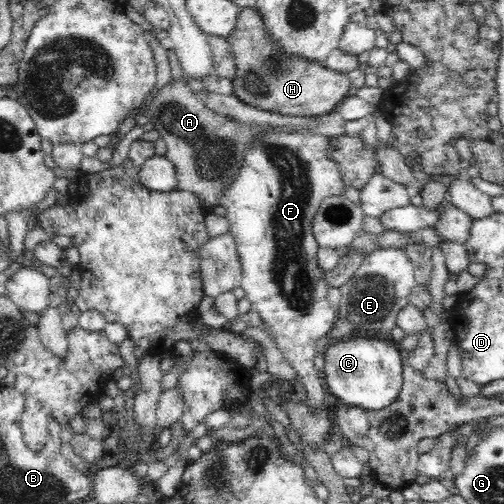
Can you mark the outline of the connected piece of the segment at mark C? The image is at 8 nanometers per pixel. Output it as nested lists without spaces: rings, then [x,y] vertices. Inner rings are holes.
[[[376,337],[346,338],[346,342],[330,342],[324,352],[324,374],[328,392],[337,396],[341,403],[352,405],[366,410],[377,411],[392,404],[400,394],[403,385],[403,358],[404,353],[391,339]]]

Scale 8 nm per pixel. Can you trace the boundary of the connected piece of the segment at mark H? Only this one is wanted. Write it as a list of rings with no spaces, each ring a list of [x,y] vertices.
[[[241,8],[236,26],[226,40],[235,60],[234,94],[251,107],[281,115],[316,117],[336,110],[341,100],[353,92],[348,73],[330,70],[322,63],[305,62],[280,51],[269,38],[256,8]]]

